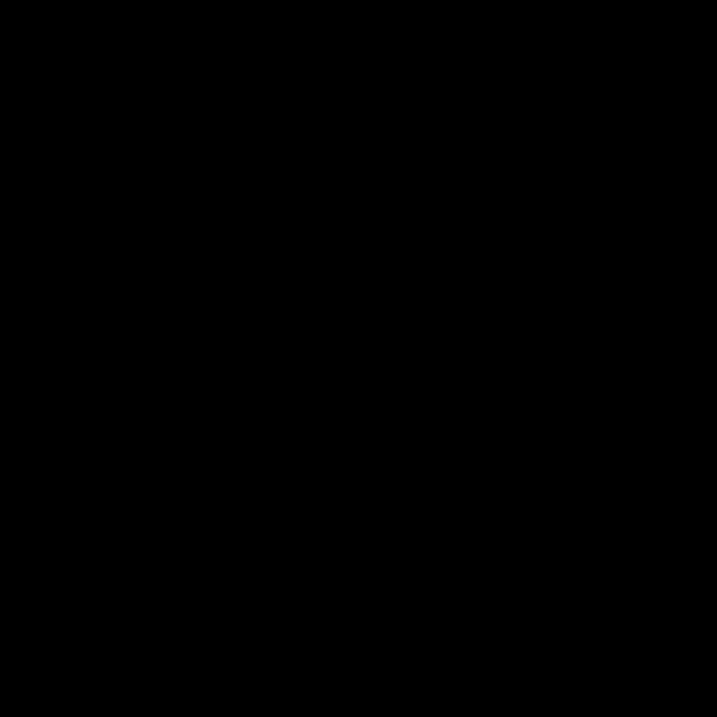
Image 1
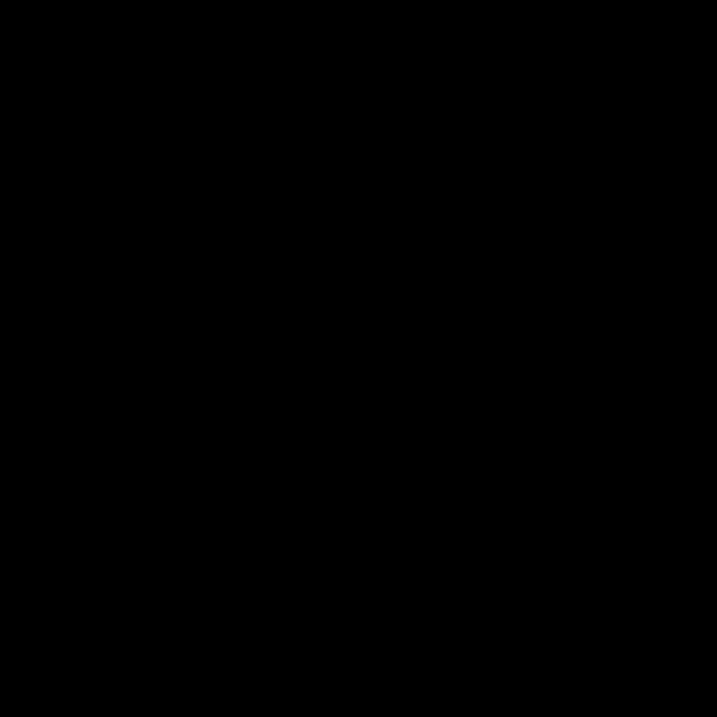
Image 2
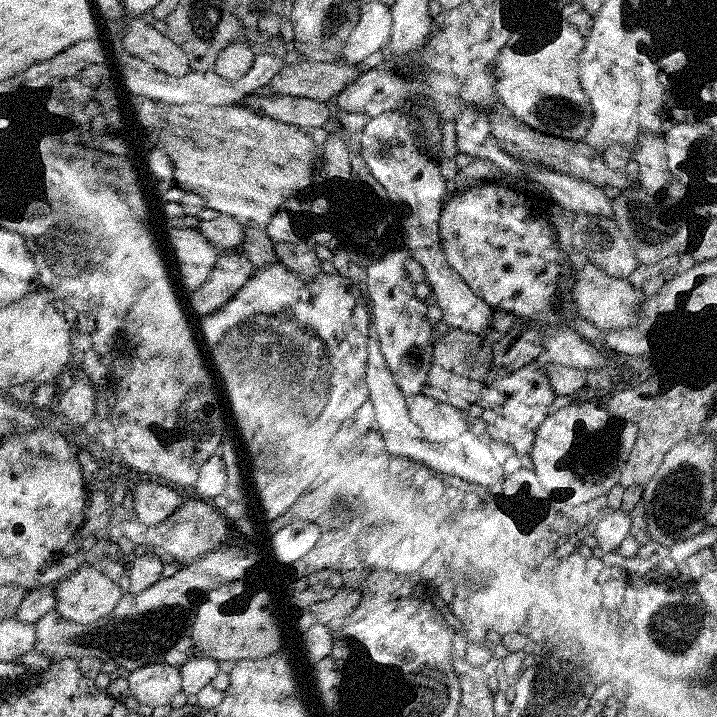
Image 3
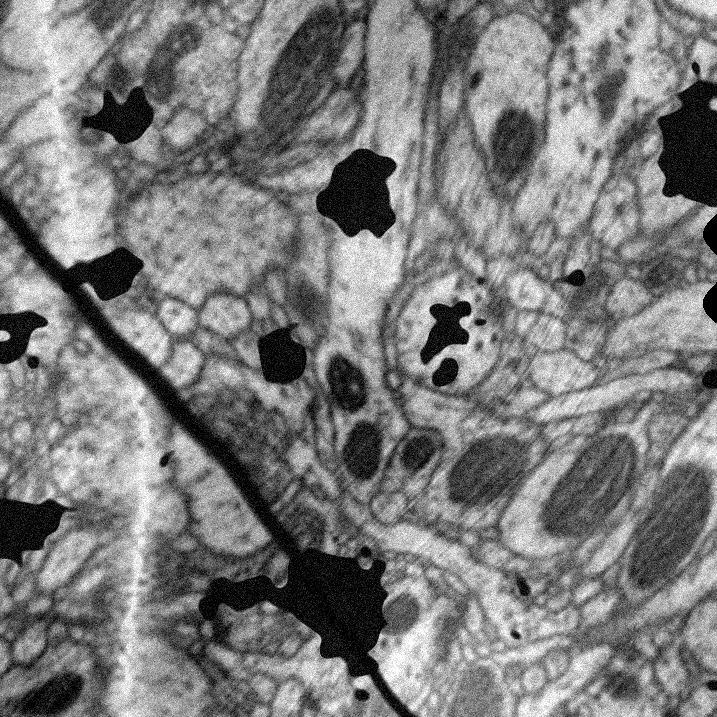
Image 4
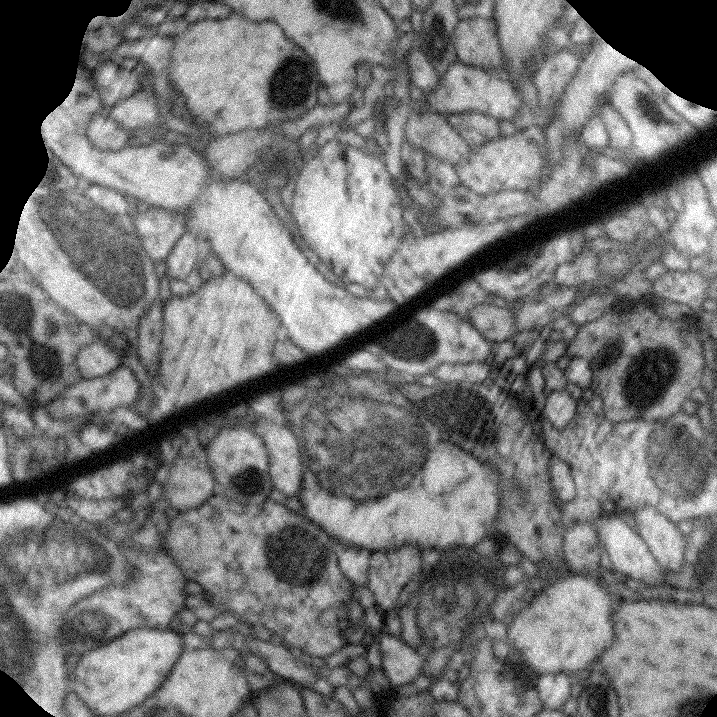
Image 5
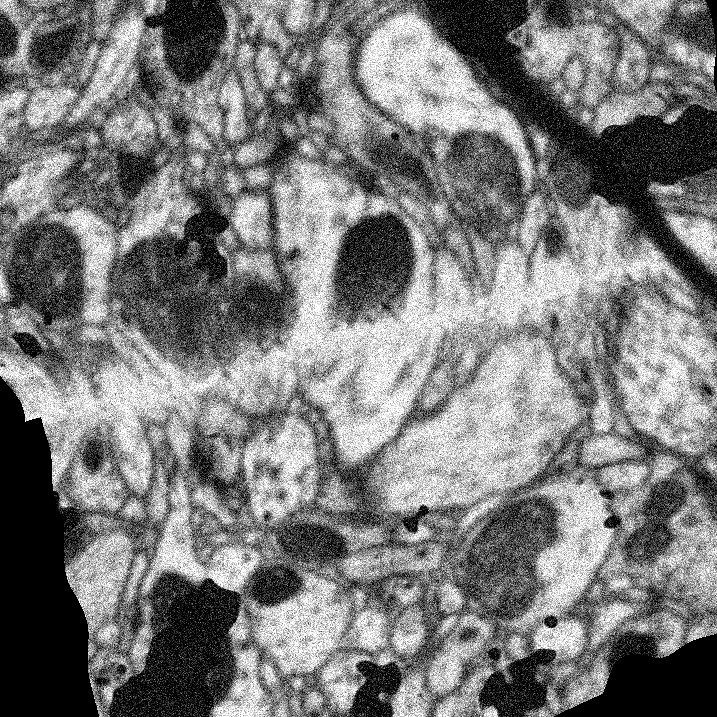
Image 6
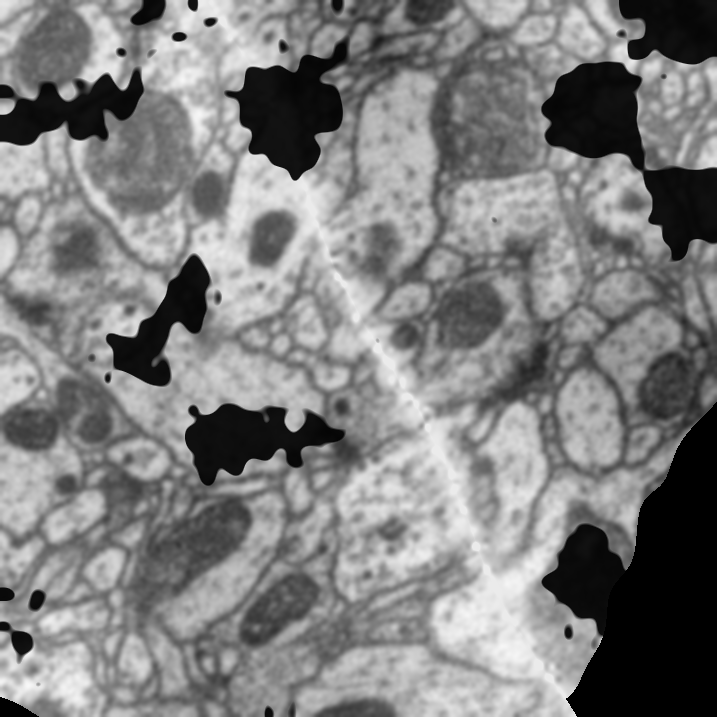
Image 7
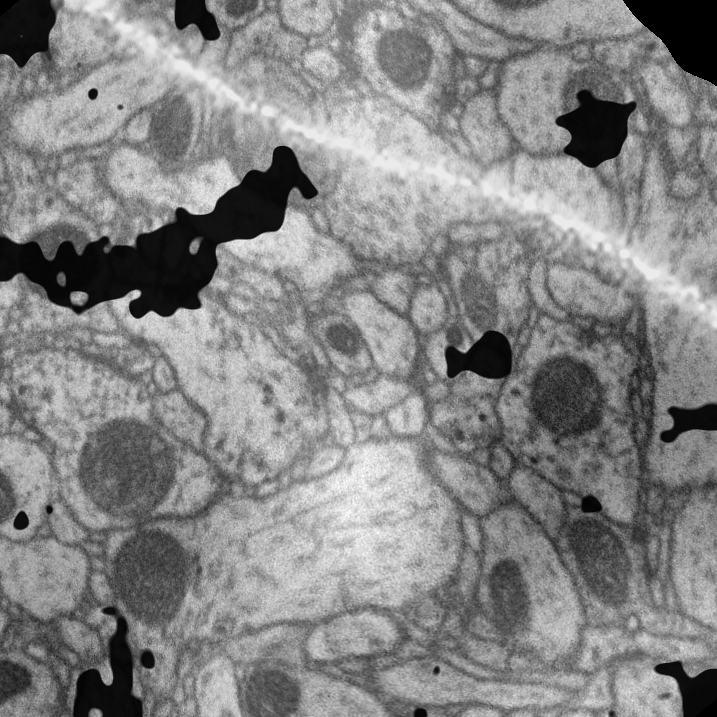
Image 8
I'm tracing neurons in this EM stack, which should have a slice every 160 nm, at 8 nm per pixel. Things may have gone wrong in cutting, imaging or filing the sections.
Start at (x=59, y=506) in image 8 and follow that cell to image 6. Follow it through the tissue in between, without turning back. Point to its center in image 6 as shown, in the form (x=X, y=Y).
(x=147, y=375)

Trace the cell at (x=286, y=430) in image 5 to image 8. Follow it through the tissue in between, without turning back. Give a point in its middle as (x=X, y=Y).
(x=428, y=311)

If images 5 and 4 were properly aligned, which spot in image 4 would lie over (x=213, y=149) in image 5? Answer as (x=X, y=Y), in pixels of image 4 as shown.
(x=438, y=91)

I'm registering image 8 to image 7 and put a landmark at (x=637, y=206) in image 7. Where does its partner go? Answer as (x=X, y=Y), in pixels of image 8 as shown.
(x=415, y=54)

